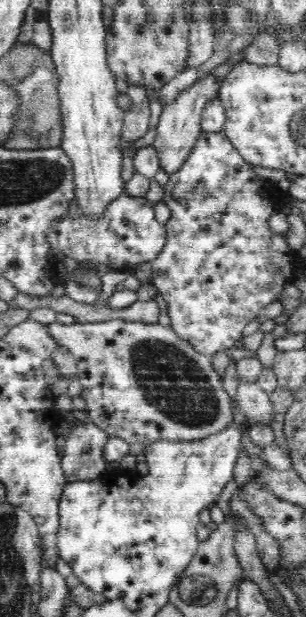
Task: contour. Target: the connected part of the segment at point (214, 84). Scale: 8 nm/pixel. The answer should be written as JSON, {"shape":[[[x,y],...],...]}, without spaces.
{"shape":[[[217,68],[209,69],[197,82],[176,96],[173,102],[165,106],[155,128],[155,138],[152,147],[157,151],[160,165],[170,175],[177,172],[187,160],[192,148],[196,146],[197,139],[202,131],[202,114],[204,108],[213,100],[219,98],[220,89],[225,84],[225,76],[217,72]]]}

